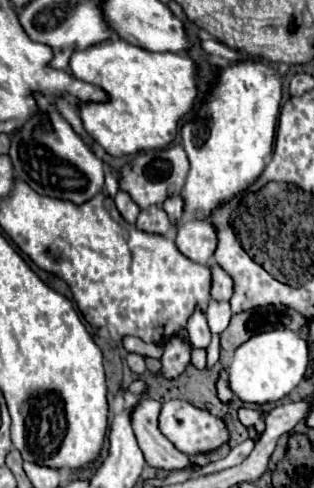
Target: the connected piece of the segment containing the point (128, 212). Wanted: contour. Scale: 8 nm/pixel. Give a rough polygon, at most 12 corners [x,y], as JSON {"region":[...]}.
{"region":[[117,191],[115,205],[125,221],[135,223],[139,205]]}

